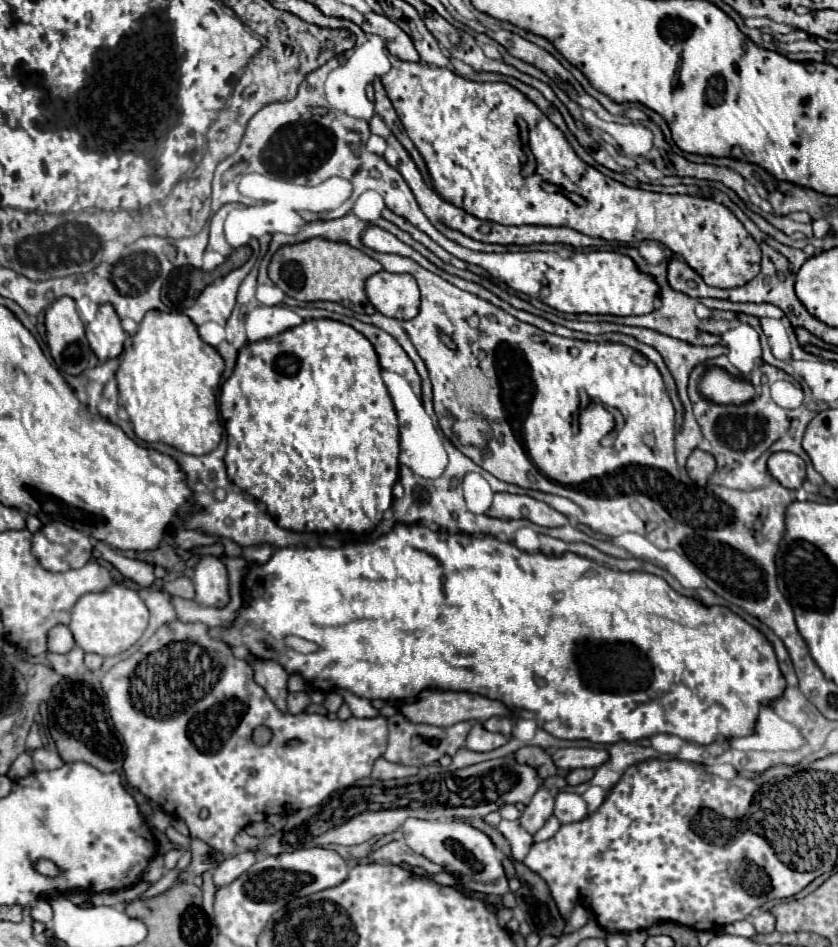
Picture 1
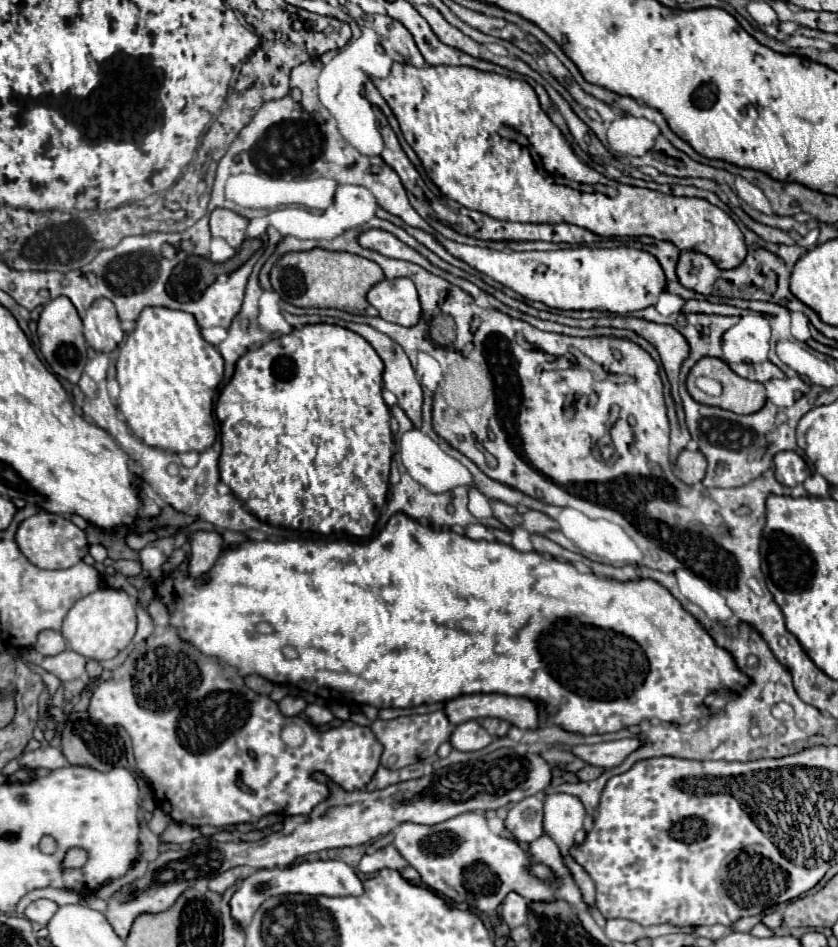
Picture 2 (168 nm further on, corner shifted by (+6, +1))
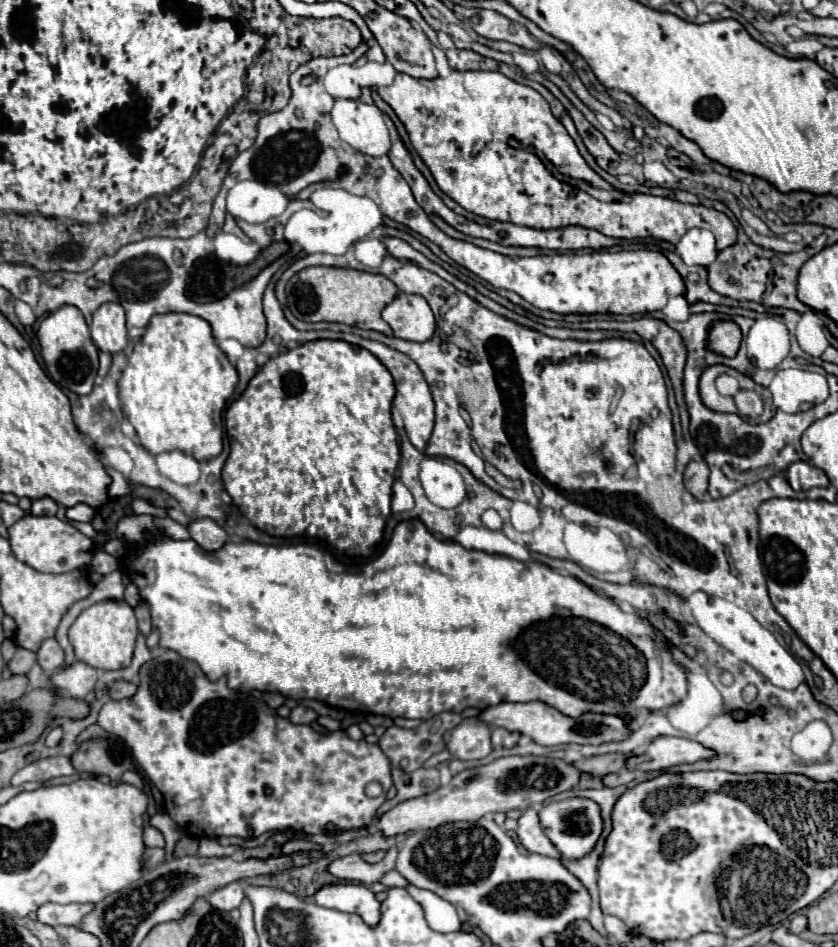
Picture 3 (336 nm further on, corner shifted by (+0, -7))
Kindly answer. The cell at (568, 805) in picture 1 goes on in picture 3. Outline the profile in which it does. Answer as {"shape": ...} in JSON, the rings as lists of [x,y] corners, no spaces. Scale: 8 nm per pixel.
{"shape":[[[566,798],[560,802],[550,802],[538,812],[538,818],[540,818],[540,826],[546,832],[546,836],[550,838],[550,842],[568,860],[580,860],[586,854],[590,854],[604,828],[604,822],[600,816],[600,806],[588,798]]]}

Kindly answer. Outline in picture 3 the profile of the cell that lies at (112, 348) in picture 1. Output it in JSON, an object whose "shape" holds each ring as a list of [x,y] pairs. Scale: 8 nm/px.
{"shape":[[[106,302],[94,312],[94,320],[90,326],[92,340],[102,352],[120,352],[128,344],[126,334],[126,318],[124,308],[118,302]]]}

